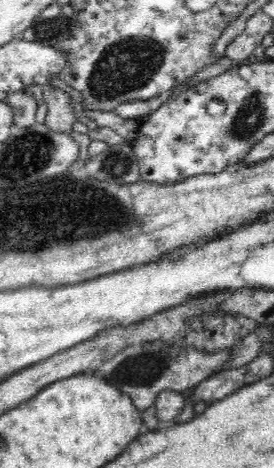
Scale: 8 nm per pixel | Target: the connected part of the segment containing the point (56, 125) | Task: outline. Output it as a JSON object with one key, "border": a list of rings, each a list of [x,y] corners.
{"border":[[[50,84],[43,85],[42,91],[48,109],[44,124],[55,133],[70,133],[76,121],[70,95]]]}

